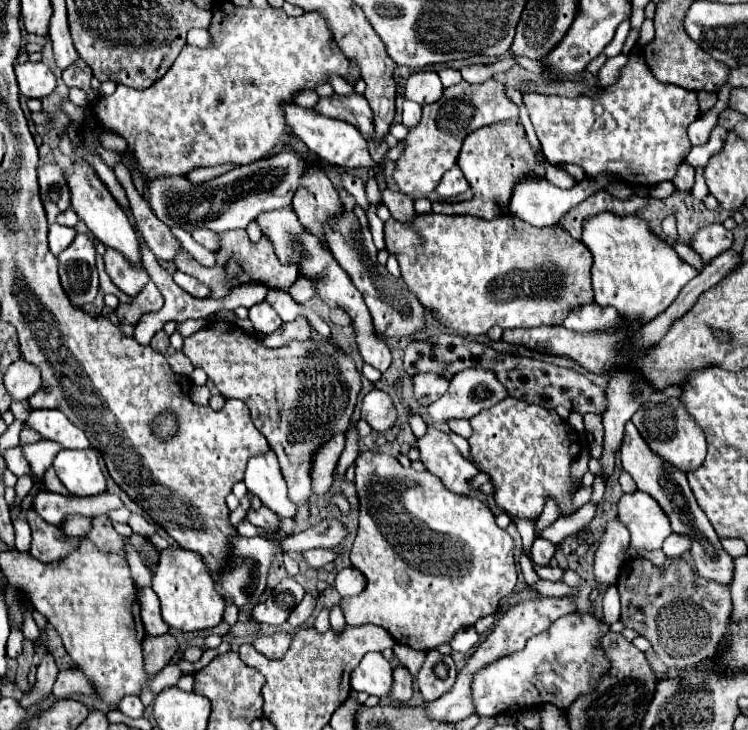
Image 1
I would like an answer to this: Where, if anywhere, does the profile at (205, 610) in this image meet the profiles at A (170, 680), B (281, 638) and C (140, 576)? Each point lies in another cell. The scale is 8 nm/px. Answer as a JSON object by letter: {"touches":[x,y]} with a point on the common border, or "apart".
{"A":"apart","B":"apart","C":{"touches":[152,578]}}

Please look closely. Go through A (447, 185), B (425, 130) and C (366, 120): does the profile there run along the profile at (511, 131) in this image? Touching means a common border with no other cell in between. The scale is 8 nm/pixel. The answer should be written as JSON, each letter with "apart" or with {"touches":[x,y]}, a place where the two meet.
{"A":{"touches":[463,175]},"B":{"touches":[479,128]},"C":"apart"}

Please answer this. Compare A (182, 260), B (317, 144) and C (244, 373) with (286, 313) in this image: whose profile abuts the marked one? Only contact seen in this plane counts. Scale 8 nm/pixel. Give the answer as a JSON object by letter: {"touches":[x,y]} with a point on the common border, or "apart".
{"A":{"touches":[278,289]},"B":"apart","C":{"touches":[330,340]}}

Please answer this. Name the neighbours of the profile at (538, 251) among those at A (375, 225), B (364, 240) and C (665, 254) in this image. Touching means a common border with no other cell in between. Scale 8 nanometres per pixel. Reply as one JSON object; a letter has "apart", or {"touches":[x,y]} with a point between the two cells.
{"A":{"touches":[384,235]},"B":{"touches":[415,294]},"C":{"touches":[591,267]}}

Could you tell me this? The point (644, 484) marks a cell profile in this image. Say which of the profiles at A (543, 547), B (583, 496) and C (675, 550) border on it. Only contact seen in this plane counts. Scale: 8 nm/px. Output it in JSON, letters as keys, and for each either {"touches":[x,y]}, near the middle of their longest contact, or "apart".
{"A":"apart","B":"apart","C":{"touches":[688,536]}}

